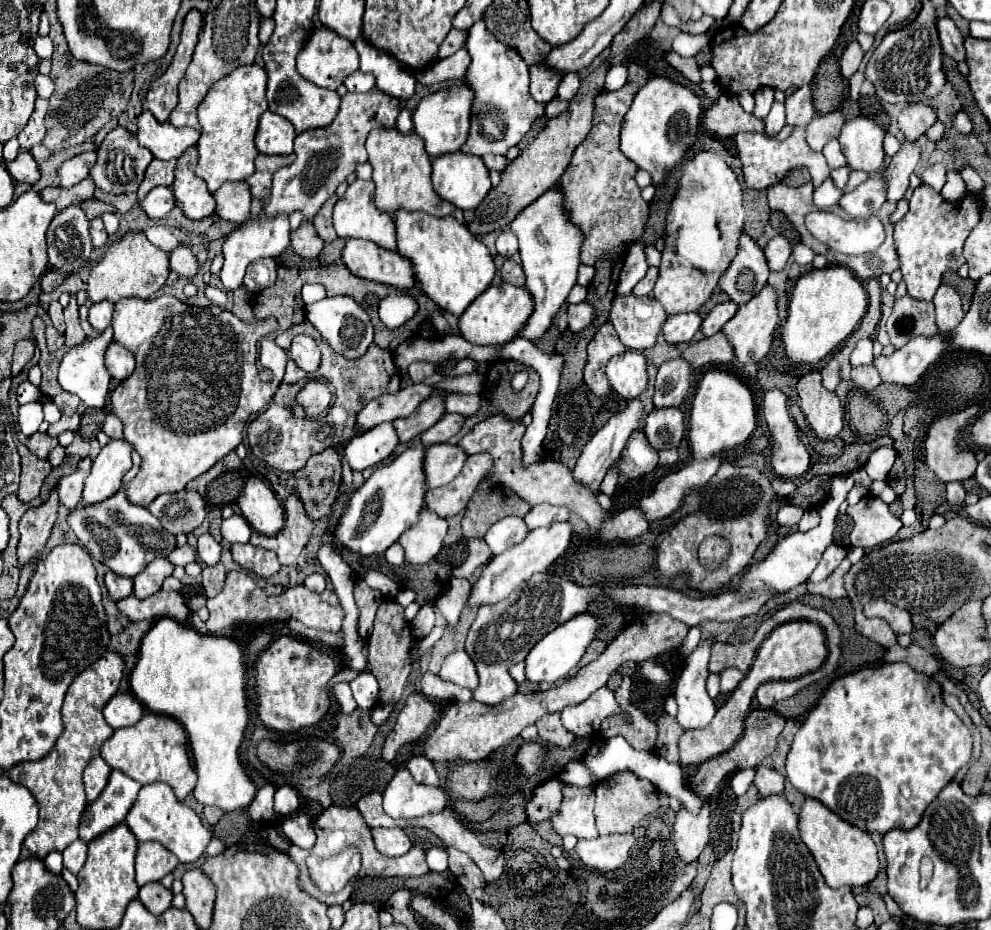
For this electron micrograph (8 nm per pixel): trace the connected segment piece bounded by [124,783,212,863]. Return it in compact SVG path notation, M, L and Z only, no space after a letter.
M164 783L144 785L124 823L130 827L130 831L136 835L138 841L162 843L166 849L170 849L178 857L180 863L194 863L204 853L206 845L212 839L210 827L204 827L200 817L194 813L194 809L178 801L172 787Z

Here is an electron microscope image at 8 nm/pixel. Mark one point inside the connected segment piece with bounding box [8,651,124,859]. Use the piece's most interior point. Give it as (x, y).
(56, 784)

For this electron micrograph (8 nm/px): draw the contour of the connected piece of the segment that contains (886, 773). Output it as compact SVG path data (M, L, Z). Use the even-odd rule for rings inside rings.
M894 663L894 665L882 665L882 667L868 667L856 673L850 673L846 677L838 677L836 681L832 681L832 685L828 687L828 691L820 697L818 705L810 711L810 715L806 717L804 725L800 727L800 731L794 737L792 749L788 753L786 759L786 773L790 783L806 797L814 797L818 801L822 801L828 809L832 809L838 817L842 817L844 821L860 827L862 831L876 831L880 835L886 835L892 829L902 829L902 831L910 831L914 829L920 819L922 813L926 811L926 807L938 797L938 793L954 779L956 771L966 765L972 757L972 733L968 731L968 727L960 721L960 717L956 717L956 713L952 713L952 709L948 709L948 705L944 705L942 701L942 693L938 693L940 687L936 681L932 681L926 675L916 673L908 663Z

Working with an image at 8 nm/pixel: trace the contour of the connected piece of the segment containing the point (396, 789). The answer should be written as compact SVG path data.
M400 769L384 789L384 811L394 817L422 817L446 807L446 793L440 787L414 783L406 769Z

